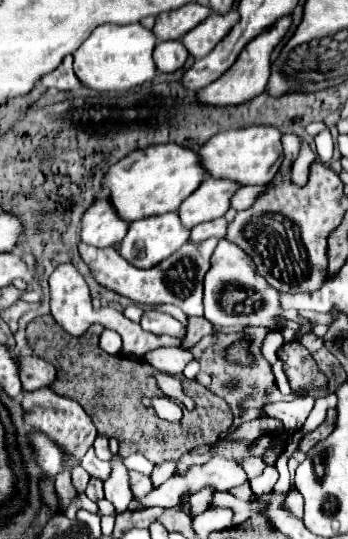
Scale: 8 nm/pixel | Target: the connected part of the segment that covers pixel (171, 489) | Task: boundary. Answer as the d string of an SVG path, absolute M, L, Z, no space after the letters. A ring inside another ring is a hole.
M212 456L204 464L194 464L186 470L186 474L176 474L170 480L166 480L162 486L154 488L149 494L142 498L136 498L144 508L160 506L160 508L172 508L178 504L182 496L192 496L202 488L212 488L212 490L230 490L234 486L240 486L246 482L246 472L242 470L242 460L236 458L224 458L224 456Z

